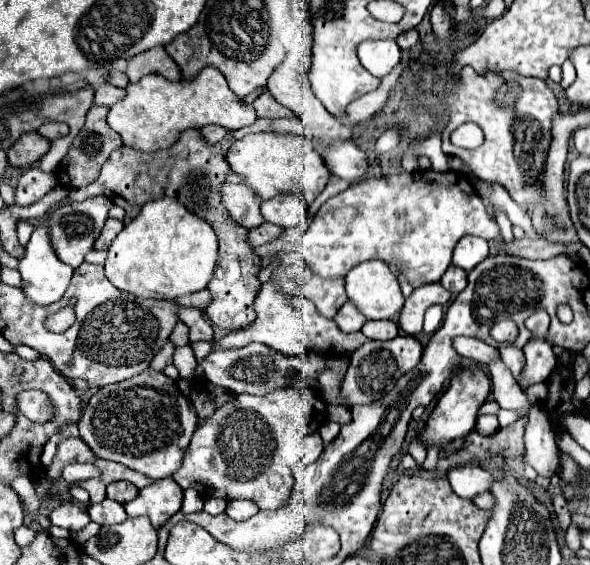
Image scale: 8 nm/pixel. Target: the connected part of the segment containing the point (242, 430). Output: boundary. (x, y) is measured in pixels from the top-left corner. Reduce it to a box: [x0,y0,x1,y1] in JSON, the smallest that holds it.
[173,387,326,511]

